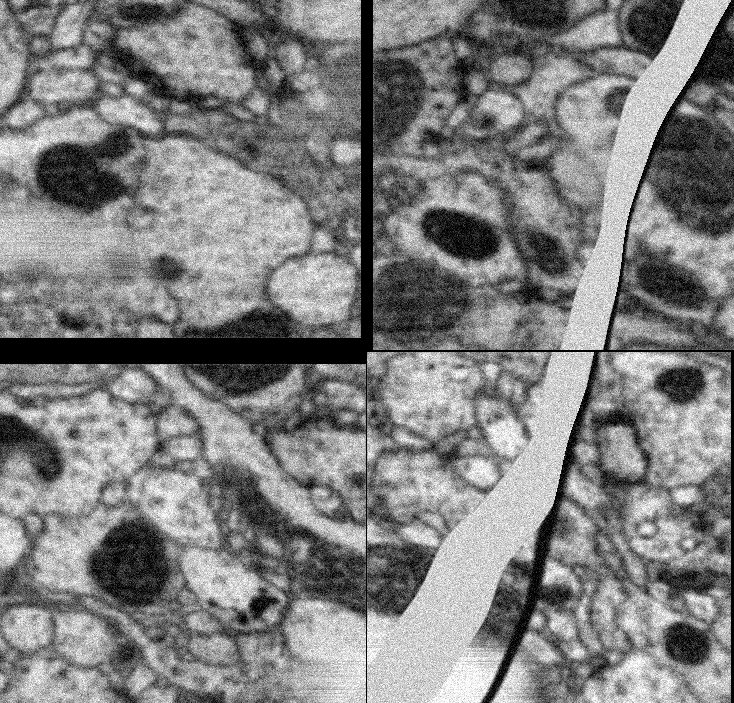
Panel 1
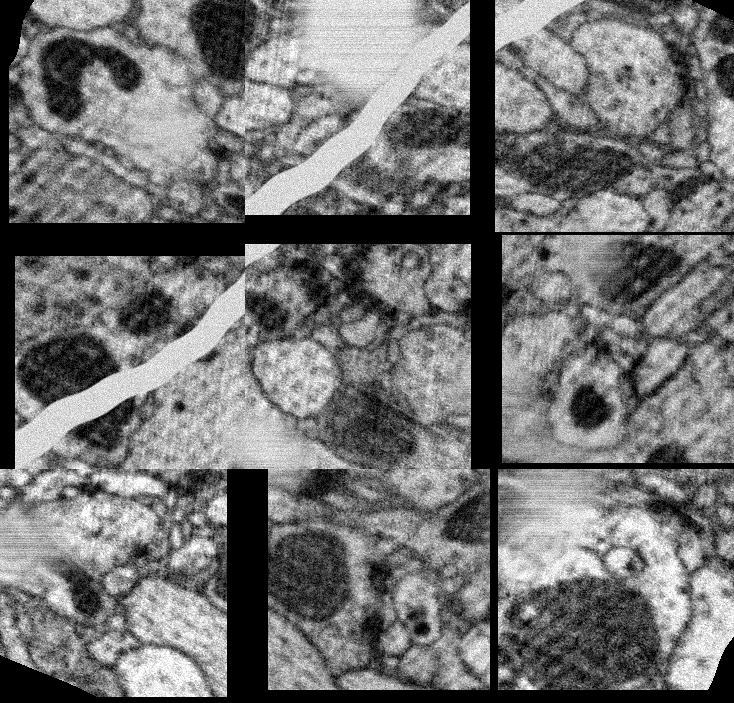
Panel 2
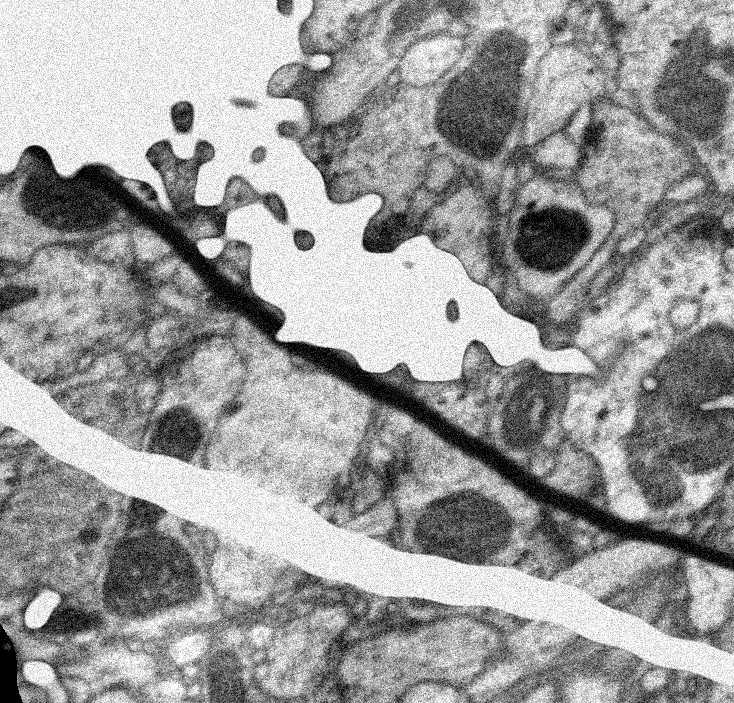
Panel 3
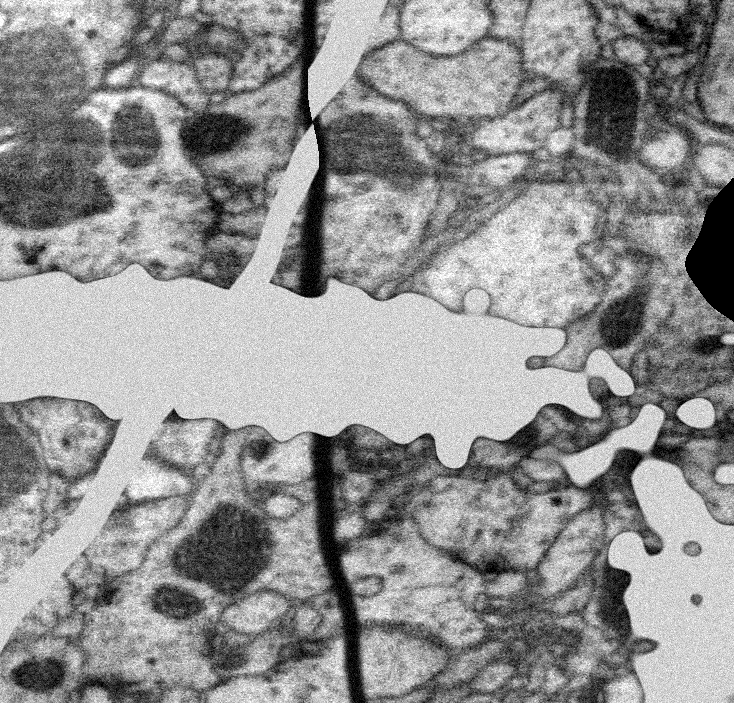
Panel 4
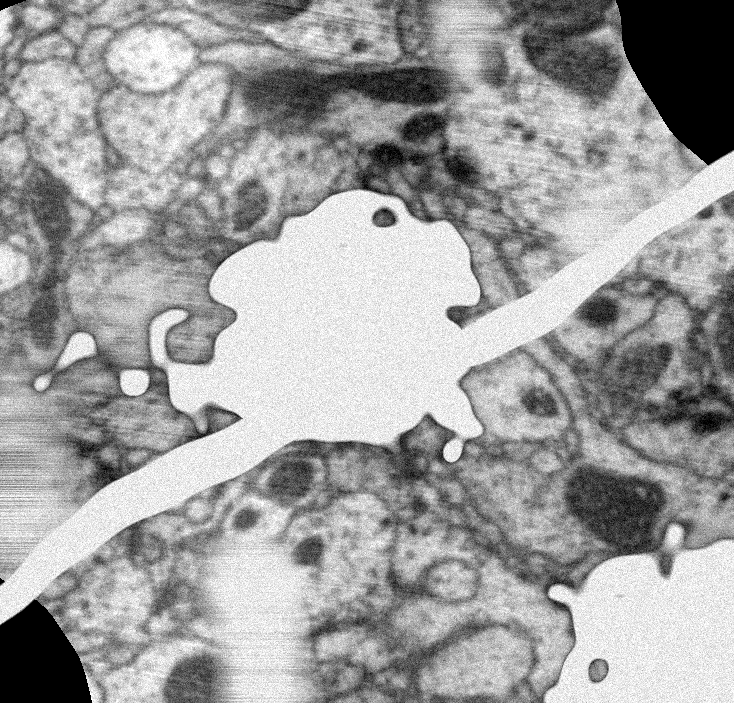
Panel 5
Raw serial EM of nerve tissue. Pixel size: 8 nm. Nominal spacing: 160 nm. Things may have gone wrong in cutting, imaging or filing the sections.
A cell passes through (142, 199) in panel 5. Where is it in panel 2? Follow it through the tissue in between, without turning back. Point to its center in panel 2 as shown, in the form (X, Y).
(98, 530)

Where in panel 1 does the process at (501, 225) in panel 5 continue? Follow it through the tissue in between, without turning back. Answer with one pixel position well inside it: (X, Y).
(692, 419)

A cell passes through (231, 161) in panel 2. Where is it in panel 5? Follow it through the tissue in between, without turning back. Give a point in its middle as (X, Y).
(255, 518)

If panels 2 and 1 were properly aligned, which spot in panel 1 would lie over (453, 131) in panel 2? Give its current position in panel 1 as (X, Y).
(344, 586)

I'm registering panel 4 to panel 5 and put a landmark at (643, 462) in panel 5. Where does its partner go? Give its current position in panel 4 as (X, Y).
(184, 535)

